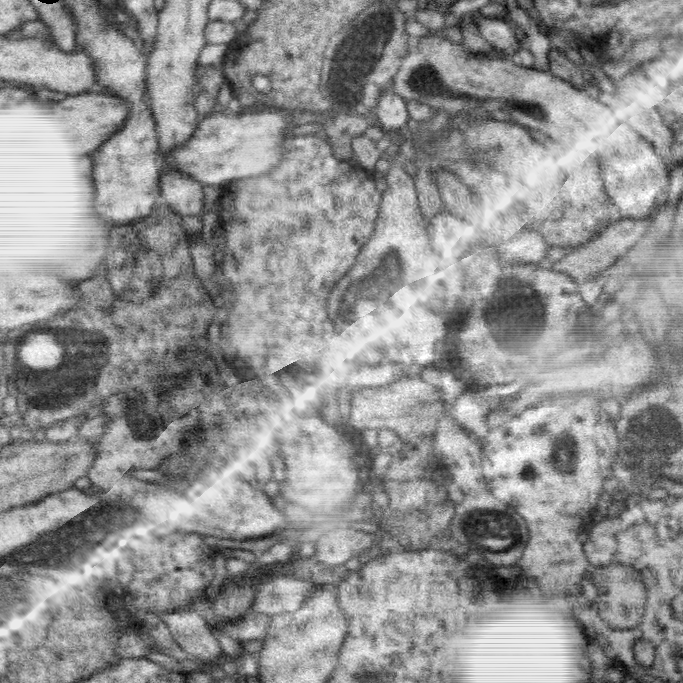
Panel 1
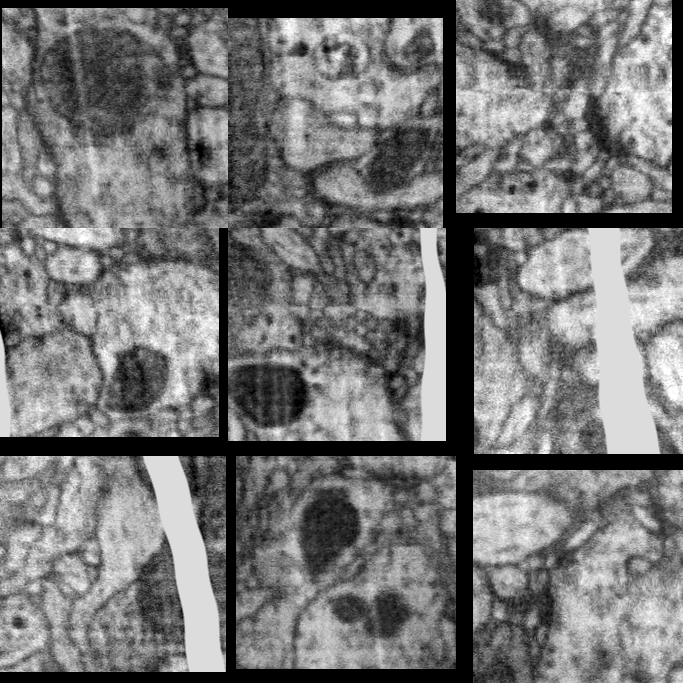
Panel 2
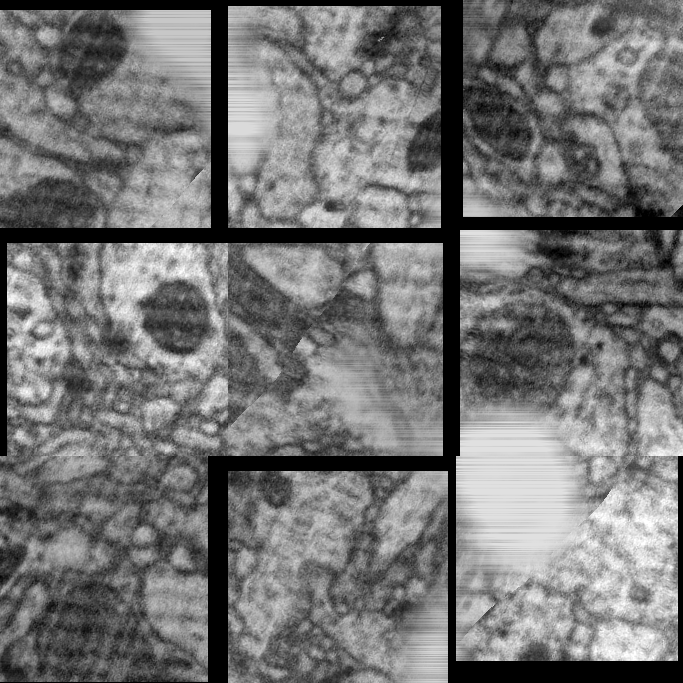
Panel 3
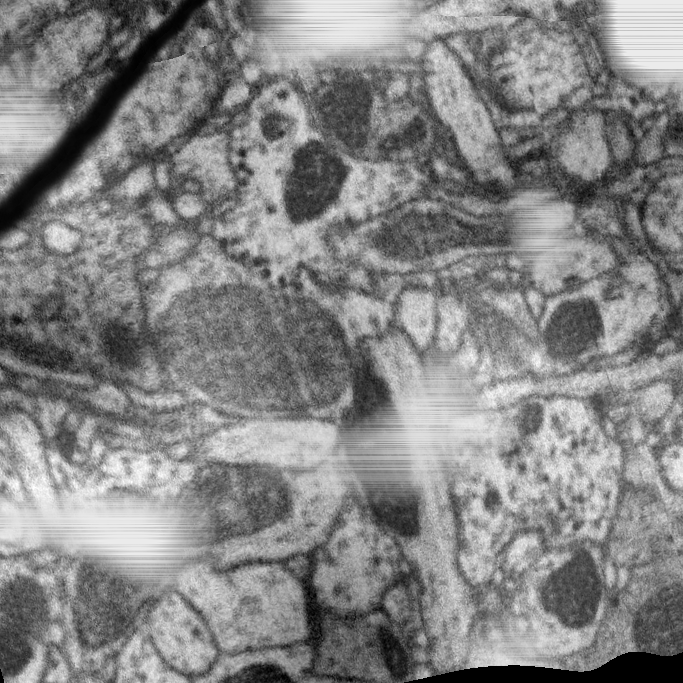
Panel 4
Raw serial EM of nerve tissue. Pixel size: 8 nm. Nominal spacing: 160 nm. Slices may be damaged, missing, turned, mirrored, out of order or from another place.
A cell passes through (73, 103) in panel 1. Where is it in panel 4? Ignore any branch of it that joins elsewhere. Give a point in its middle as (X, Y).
(177, 630)

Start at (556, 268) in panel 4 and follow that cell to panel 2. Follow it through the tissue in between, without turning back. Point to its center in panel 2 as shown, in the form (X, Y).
(77, 268)

